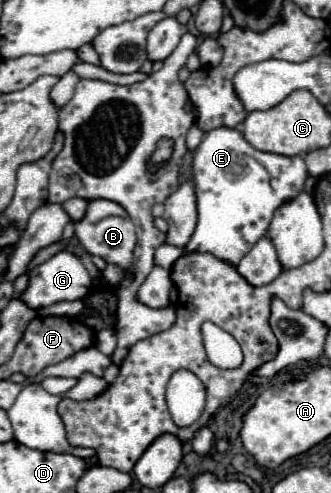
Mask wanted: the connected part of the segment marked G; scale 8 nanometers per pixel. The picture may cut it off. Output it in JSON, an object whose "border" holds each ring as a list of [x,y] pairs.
{"border":[[[60,251],[52,259],[48,259],[46,263],[42,263],[30,271],[30,283],[28,283],[28,289],[24,291],[22,299],[26,301],[28,307],[40,309],[40,307],[48,307],[50,303],[58,303],[58,301],[84,299],[90,291],[92,291],[92,279],[90,279],[88,271],[84,269],[82,261],[76,255],[72,255],[70,251]]]}

